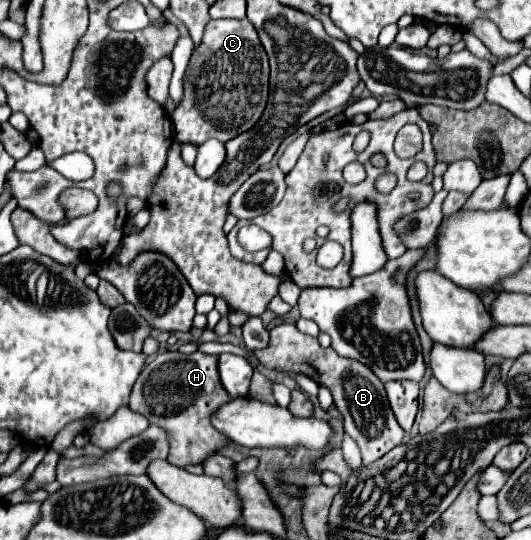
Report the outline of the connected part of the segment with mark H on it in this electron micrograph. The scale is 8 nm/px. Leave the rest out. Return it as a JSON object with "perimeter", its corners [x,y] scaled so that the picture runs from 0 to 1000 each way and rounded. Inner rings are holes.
{"perimeter":[[[313,646],[275,672],[260,706],[252,709],[241,754],[249,761],[279,772],[282,783],[298,783],[305,794],[313,794],[313,802],[320,806],[316,854],[324,861],[350,865],[350,861],[365,861],[365,857],[384,857],[388,843],[414,835],[414,831],[433,824],[433,813],[414,806],[414,798],[403,798],[403,787],[395,783],[395,769],[403,769],[403,761],[411,761],[411,754],[418,754],[418,746],[426,746],[426,739],[444,739],[414,709],[411,663],[411,657],[388,657],[388,654],[377,654],[377,650],[369,650],[362,657],[343,657],[339,650]]]}

